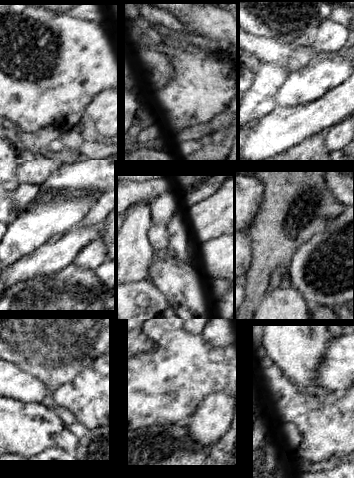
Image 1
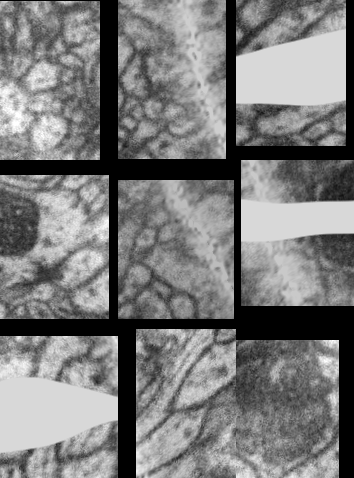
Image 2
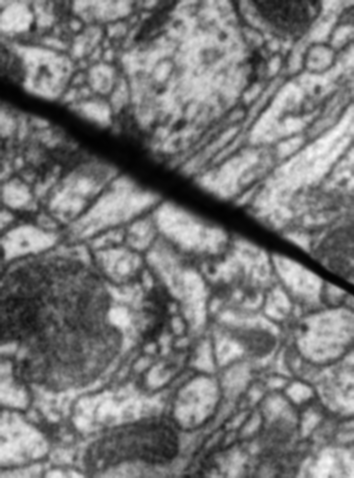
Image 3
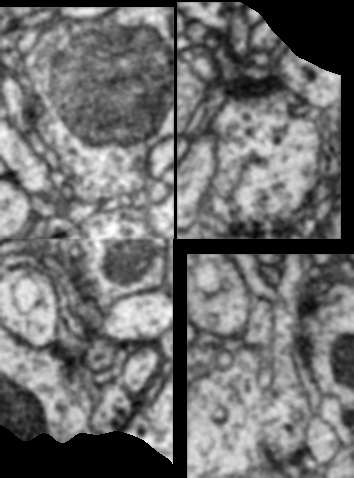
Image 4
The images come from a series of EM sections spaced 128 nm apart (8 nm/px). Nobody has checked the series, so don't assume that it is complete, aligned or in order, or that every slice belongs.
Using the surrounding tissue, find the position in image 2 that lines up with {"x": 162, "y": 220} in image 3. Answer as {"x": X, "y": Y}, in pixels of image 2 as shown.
{"x": 31, "y": 472}

